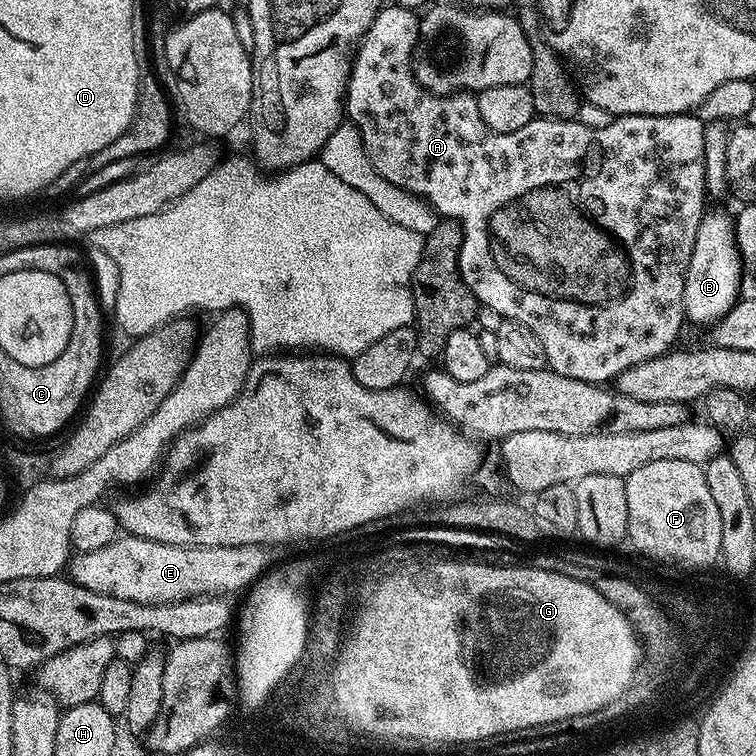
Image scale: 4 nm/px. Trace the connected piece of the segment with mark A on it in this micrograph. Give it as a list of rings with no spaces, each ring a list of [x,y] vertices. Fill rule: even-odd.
[[[392,2],[389,8],[388,5],[381,7],[350,60],[346,116],[360,131],[374,170],[378,170],[386,182],[423,198],[426,194],[426,168],[472,168],[472,158],[486,156],[486,134],[482,131],[478,106],[468,92],[440,96],[417,82],[416,73],[412,71],[412,49],[416,47],[419,35],[420,22],[413,9],[403,8],[398,2]]]

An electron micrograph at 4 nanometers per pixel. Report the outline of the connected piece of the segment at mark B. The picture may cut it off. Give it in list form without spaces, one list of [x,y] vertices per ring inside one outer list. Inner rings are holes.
[[[706,214],[694,238],[690,266],[684,283],[684,315],[689,321],[707,322],[720,319],[736,305],[740,292],[742,261],[736,249],[736,229],[733,221],[724,216]]]

